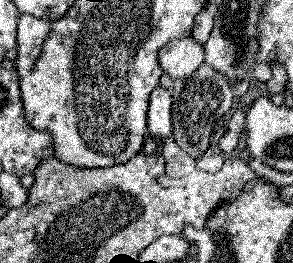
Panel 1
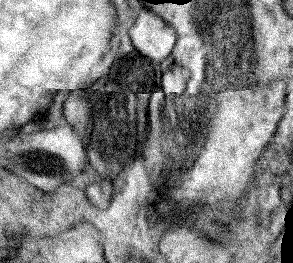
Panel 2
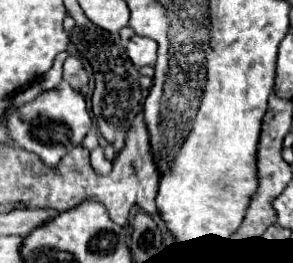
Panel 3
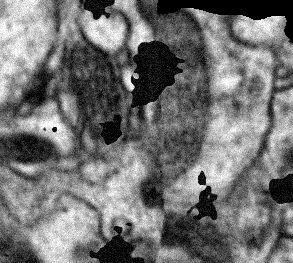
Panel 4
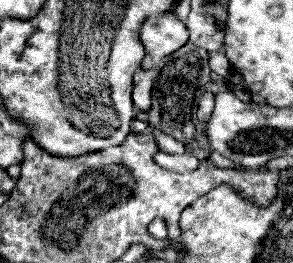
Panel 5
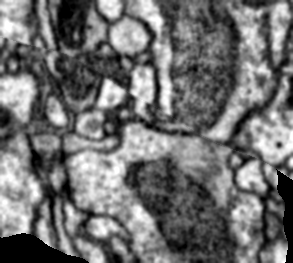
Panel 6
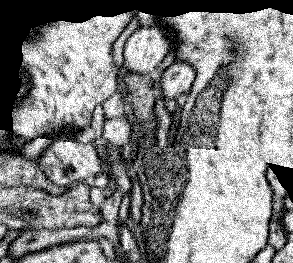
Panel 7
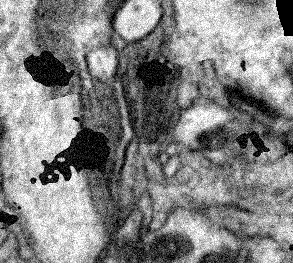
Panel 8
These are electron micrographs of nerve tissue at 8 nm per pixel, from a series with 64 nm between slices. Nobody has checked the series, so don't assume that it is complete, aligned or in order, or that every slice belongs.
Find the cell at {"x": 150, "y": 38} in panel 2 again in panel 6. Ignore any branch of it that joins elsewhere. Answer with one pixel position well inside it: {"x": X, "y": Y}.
{"x": 129, "y": 37}

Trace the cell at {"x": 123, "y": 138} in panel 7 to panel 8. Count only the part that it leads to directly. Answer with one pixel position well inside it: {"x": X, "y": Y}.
{"x": 186, "y": 92}

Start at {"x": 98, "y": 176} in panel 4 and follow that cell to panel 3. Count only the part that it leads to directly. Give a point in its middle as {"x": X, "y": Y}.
{"x": 98, "y": 161}

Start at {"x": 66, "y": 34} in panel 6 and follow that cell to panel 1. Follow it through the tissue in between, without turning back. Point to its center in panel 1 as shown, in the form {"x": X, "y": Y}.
{"x": 232, "y": 50}

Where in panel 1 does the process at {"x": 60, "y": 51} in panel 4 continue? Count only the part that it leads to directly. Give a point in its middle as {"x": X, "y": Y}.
{"x": 262, "y": 72}

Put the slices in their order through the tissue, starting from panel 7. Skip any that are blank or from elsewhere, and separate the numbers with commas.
7, 8, 3, 2, 4, 5, 1, 6

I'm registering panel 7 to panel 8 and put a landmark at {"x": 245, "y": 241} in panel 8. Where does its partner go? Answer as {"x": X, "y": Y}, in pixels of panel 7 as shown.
{"x": 5, "y": 262}

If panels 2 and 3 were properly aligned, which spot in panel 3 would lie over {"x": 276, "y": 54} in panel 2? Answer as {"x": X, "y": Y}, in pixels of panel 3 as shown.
{"x": 235, "y": 21}

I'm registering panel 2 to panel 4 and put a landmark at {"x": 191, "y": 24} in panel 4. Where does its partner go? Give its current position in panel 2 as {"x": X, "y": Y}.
{"x": 243, "y": 0}

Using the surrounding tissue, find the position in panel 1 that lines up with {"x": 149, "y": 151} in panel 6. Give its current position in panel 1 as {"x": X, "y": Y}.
{"x": 117, "y": 183}

